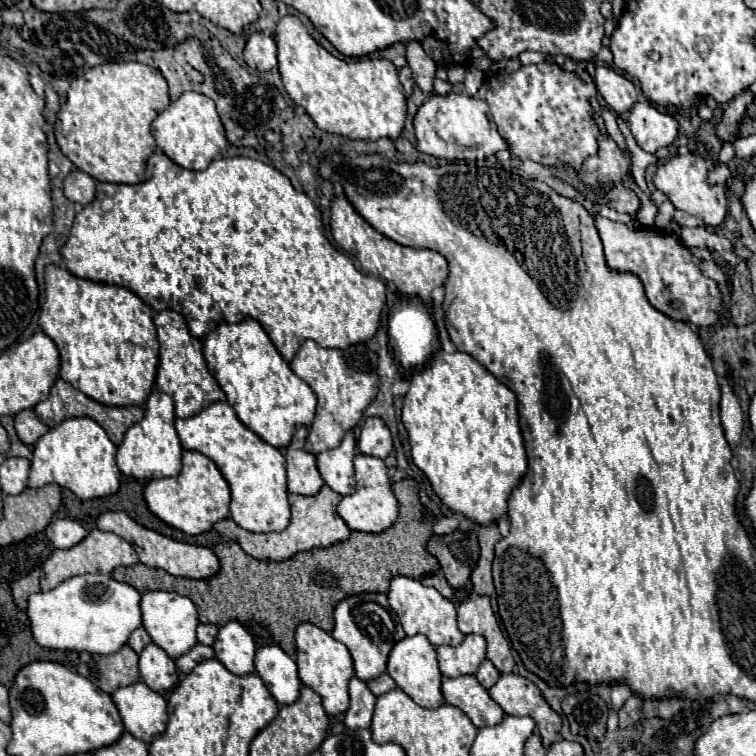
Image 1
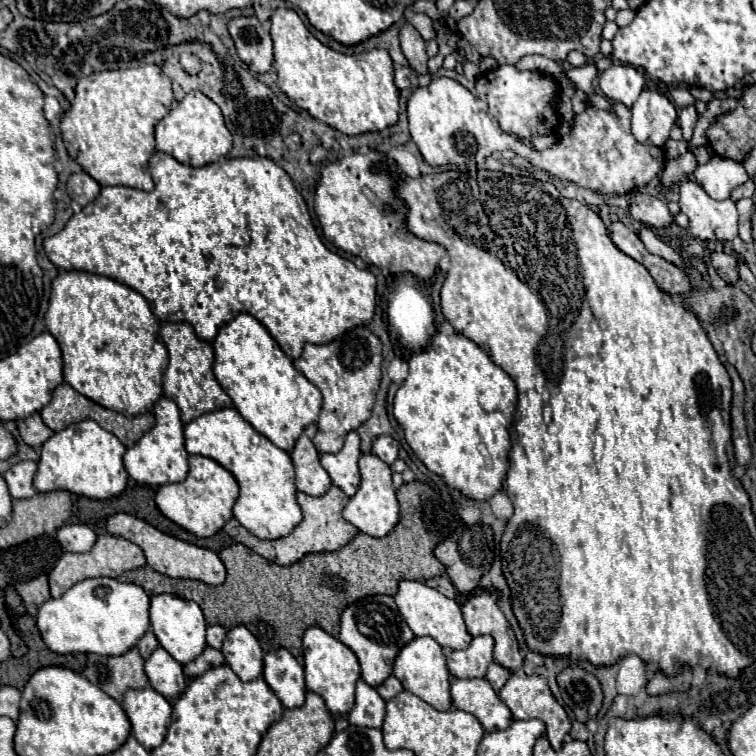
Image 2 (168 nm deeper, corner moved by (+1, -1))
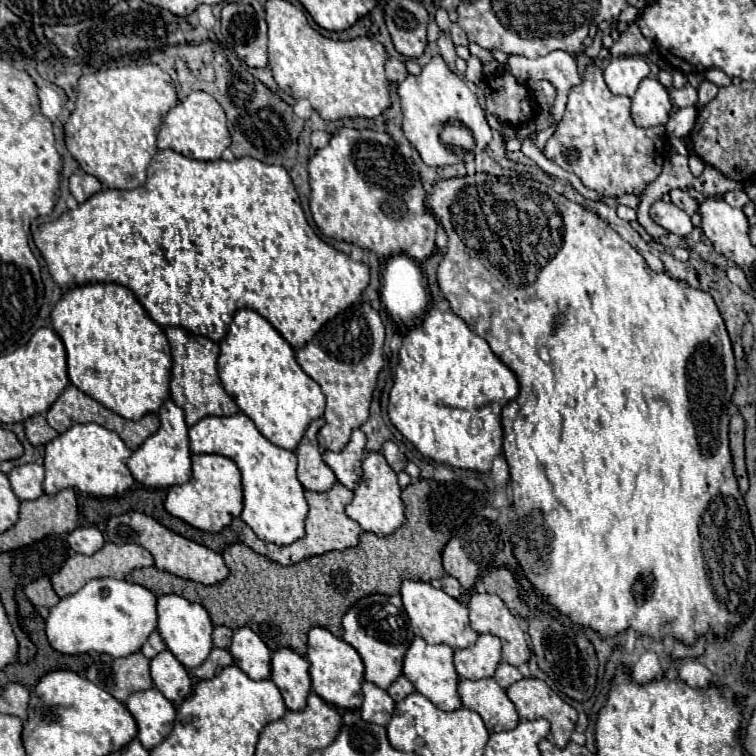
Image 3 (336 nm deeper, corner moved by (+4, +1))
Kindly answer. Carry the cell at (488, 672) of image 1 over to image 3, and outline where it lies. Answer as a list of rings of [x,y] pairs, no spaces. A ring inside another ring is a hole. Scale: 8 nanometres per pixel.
[[[501,662],[501,664],[497,666],[495,674],[493,674],[493,680],[495,680],[501,688],[507,688],[507,686],[511,686],[513,682],[517,682],[517,680],[521,680],[521,678],[523,678],[521,672],[519,672],[515,666],[507,664],[507,662]]]

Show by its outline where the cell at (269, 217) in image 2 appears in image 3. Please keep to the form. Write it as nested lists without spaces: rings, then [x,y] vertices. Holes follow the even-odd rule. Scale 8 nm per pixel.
[[[159,150],[147,170],[147,182],[141,188],[135,190],[101,190],[87,198],[81,206],[75,210],[67,210],[59,220],[41,224],[37,232],[33,234],[35,246],[39,248],[41,256],[47,262],[47,268],[53,276],[53,280],[61,288],[71,288],[71,286],[81,286],[89,282],[115,282],[121,286],[127,286],[133,290],[137,300],[143,304],[143,308],[149,312],[149,316],[159,324],[159,326],[181,326],[189,330],[191,334],[201,334],[213,342],[219,342],[227,334],[227,326],[231,324],[233,314],[239,308],[249,308],[261,314],[287,342],[291,348],[301,348],[305,346],[317,330],[329,320],[333,320],[341,310],[347,310],[349,306],[355,306],[361,302],[365,288],[369,286],[369,266],[363,262],[353,262],[347,254],[335,250],[333,246],[325,244],[313,228],[307,224],[305,214],[299,204],[299,194],[291,182],[291,176],[283,166],[271,166],[263,164],[255,158],[237,158],[233,162],[227,160],[215,160],[215,162],[201,162],[201,160],[191,160],[185,158],[183,154],[177,154],[173,150]]]

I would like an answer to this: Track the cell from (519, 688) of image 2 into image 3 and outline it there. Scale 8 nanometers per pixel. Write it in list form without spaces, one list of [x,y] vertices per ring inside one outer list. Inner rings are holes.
[[[523,678],[509,686],[507,690],[509,700],[515,704],[515,710],[525,720],[537,720],[545,718],[551,722],[551,740],[557,748],[565,748],[569,742],[577,712],[563,702],[543,680],[539,678]]]

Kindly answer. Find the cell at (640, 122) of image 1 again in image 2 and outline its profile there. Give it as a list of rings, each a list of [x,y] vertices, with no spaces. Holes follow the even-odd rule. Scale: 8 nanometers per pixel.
[[[656,88],[644,90],[632,106],[632,134],[646,144],[664,146],[676,120],[678,114],[674,104]]]

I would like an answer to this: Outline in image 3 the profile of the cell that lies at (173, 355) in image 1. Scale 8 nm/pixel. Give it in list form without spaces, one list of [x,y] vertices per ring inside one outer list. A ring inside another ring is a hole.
[[[169,326],[165,328],[165,336],[171,346],[171,356],[173,356],[173,368],[171,368],[171,400],[185,412],[185,422],[187,426],[197,424],[205,416],[231,416],[239,412],[239,406],[227,396],[227,392],[221,386],[221,380],[217,376],[217,356],[219,356],[219,346],[217,342],[205,338],[205,336],[195,336],[189,334],[185,328],[179,326]]]

